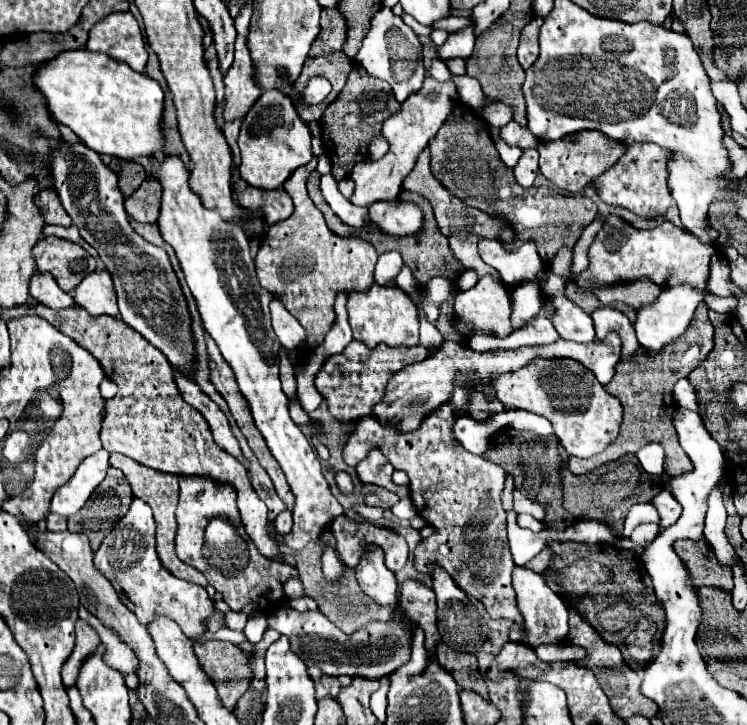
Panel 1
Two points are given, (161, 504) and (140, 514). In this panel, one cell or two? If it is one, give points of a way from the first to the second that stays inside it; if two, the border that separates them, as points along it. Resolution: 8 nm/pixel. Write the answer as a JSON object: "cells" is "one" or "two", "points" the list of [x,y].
{"cells":"two","points":[[133,498],[141,499],[152,508],[153,518],[156,522],[156,551],[162,565],[172,575],[186,581]]}

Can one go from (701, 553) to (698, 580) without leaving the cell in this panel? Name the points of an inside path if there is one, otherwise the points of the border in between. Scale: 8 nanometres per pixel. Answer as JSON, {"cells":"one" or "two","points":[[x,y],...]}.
{"cells":"one","points":[[696,567]]}

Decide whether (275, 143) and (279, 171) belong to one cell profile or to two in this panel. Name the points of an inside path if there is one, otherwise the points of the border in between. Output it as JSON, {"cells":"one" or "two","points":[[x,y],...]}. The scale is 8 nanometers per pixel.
{"cells":"one","points":[[275,157]]}

